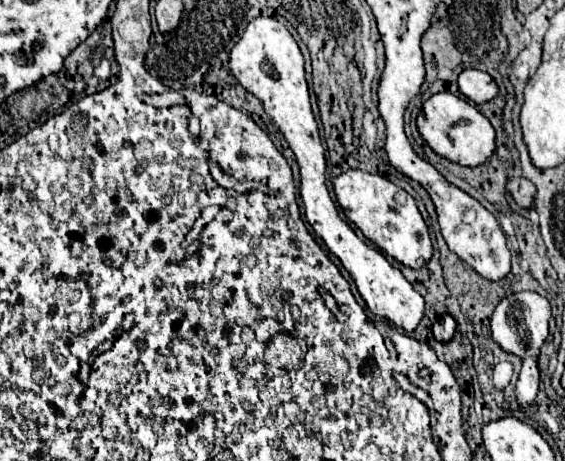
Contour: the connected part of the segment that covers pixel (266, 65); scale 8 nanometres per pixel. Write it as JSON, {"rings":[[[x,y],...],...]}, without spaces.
{"rings":[[[269,17],[253,19],[247,25],[241,39],[231,49],[229,67],[235,79],[263,103],[265,113],[281,129],[289,147],[293,149],[301,171],[299,193],[303,199],[305,217],[313,227],[313,231],[325,241],[327,249],[333,255],[337,255],[343,267],[351,273],[357,285],[357,291],[365,299],[367,307],[375,315],[389,319],[397,327],[405,331],[413,331],[423,317],[423,305],[425,305],[423,297],[411,287],[411,283],[403,277],[399,269],[395,269],[377,249],[369,247],[363,239],[355,235],[355,231],[339,217],[339,211],[325,187],[325,151],[321,145],[317,121],[311,113],[309,89],[307,89],[305,69],[303,69],[303,55],[295,39],[287,31],[287,27]]]}

